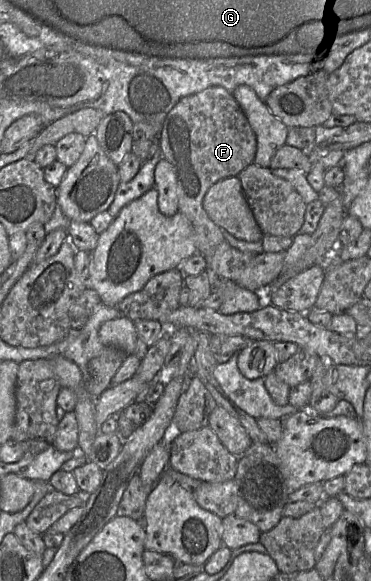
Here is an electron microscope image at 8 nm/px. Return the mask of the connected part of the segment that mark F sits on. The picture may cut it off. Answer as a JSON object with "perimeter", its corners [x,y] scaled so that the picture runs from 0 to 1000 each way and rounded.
{"perimeter":[[[569,148],[488,169],[469,181],[439,208],[429,246],[437,269],[464,284],[474,303],[480,363],[518,386],[531,434],[569,441],[606,410],[553,365],[547,341],[585,312],[639,303],[682,281],[690,232],[625,162],[604,150]]]}

